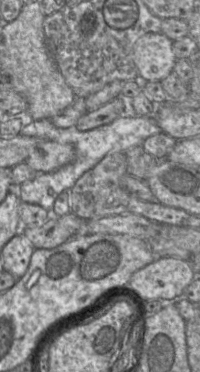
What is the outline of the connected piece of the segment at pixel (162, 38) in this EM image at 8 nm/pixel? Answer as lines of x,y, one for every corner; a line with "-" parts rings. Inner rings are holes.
147,33
141,36
133,47
133,62
139,81
161,82
176,63
173,41
163,33

